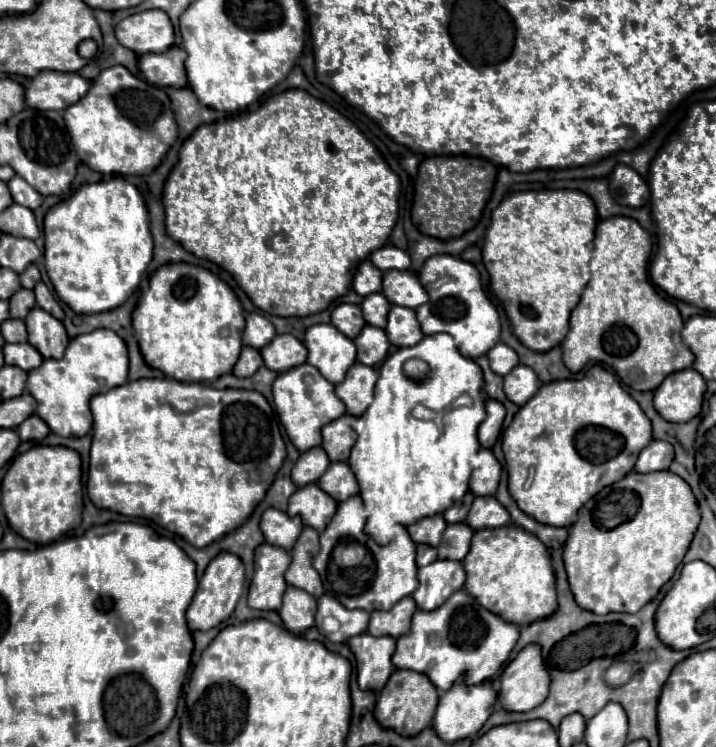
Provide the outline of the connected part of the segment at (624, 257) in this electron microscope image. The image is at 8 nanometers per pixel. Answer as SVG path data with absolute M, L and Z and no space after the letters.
M598 218L594 241L588 249L576 253L580 277L584 277L586 285L580 303L572 309L570 331L562 341L564 365L572 373L588 363L600 363L612 367L624 385L654 391L668 373L692 367L692 351L680 337L684 327L680 311L650 283L650 251L650 235L636 219Z

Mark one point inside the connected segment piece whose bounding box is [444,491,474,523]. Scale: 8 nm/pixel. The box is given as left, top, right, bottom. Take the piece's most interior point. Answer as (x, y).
(456, 513)

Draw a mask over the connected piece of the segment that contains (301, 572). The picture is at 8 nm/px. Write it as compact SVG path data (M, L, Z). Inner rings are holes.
M304 527L302 535L298 537L294 549L292 549L292 563L286 571L286 583L304 589L306 593L320 597L324 593L320 575L312 567L312 557L318 553L318 533L312 527Z

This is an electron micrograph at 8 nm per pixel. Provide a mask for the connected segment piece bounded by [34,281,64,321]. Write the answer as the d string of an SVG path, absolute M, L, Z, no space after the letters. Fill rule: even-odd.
M42 281L36 283L34 293L36 293L36 303L38 303L38 307L42 307L42 309L48 311L48 313L52 313L52 317L56 317L56 319L60 319L60 321L64 319L64 311L62 311L62 307L58 305L56 297L50 293L50 289L48 289Z

